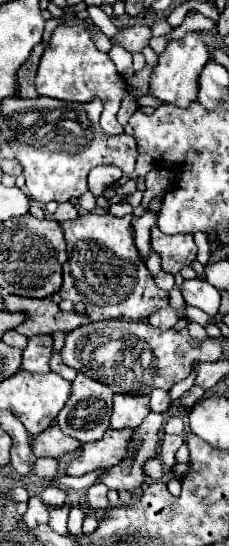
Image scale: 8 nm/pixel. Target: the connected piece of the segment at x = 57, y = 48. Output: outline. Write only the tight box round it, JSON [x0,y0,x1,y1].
[35,22,127,134]

